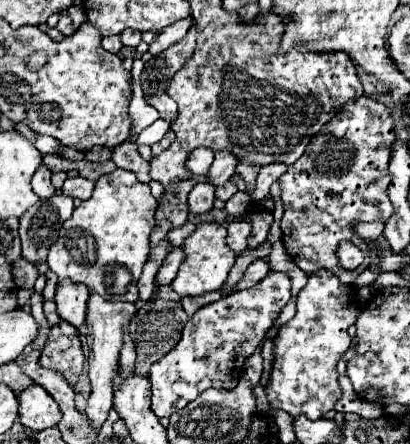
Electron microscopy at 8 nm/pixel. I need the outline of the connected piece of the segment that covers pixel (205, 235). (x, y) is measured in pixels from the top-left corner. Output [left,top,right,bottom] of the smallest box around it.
[171,222,235,298]

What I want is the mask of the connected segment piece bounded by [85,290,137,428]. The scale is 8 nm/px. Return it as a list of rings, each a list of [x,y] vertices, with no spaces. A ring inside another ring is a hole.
[[[91,290],[91,296],[87,300],[87,320],[85,320],[85,336],[89,346],[89,382],[91,382],[91,396],[87,400],[85,416],[91,420],[93,428],[101,428],[101,424],[107,420],[109,410],[113,408],[113,392],[111,392],[111,380],[117,368],[119,350],[123,346],[123,324],[135,316],[137,308],[129,302],[107,302],[97,292]]]

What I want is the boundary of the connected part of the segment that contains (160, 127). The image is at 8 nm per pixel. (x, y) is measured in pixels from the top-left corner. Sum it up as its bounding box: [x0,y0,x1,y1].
[137,118,170,145]

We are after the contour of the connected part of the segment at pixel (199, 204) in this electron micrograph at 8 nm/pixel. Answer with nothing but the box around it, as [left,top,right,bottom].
[189,184,215,214]

